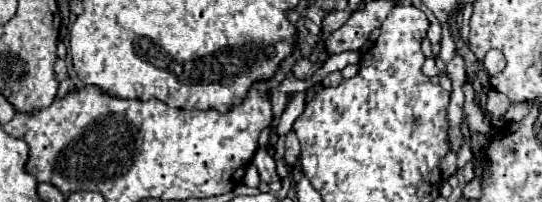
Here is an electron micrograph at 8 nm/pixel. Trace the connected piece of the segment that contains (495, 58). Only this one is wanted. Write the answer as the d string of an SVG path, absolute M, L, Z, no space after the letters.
M491 49L487 52L485 60L483 60L483 66L487 70L489 76L497 76L503 72L503 68L506 66L506 60L503 53L497 49Z

